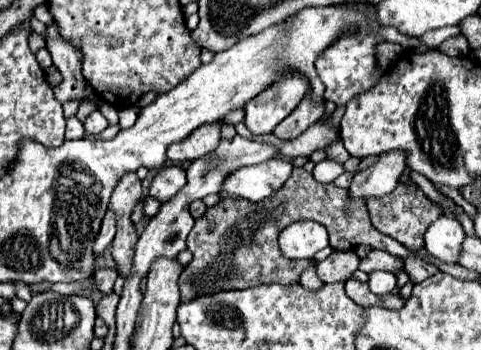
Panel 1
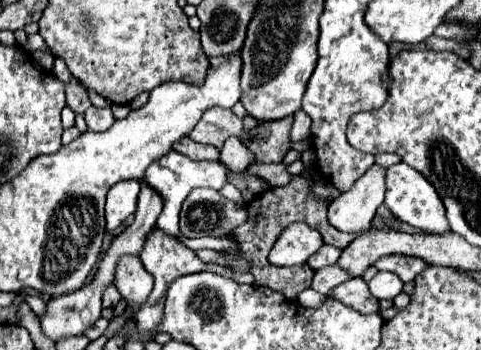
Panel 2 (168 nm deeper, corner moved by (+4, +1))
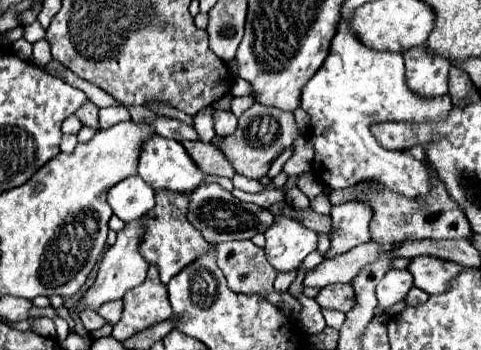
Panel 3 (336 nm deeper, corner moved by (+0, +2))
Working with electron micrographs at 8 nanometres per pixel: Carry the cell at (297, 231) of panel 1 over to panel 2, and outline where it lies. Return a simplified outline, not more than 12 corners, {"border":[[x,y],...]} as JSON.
{"border":[[291,223],[275,241],[269,261],[303,265],[323,245],[307,223]]}

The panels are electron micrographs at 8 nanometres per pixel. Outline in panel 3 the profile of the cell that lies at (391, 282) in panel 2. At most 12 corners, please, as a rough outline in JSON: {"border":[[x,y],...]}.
{"border":[[389,270],[377,284],[383,314],[401,302],[413,276],[407,270]]}

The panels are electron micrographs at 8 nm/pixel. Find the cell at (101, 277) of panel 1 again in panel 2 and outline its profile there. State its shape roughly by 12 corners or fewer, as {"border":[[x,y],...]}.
{"border":[[109,285],[103,293],[103,307],[115,307],[121,301],[117,287]]}

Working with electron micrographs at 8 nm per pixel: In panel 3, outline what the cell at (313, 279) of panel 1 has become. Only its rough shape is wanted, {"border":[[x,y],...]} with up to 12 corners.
{"border":[[321,308],[321,314],[331,328],[341,328],[345,314],[329,308]]}

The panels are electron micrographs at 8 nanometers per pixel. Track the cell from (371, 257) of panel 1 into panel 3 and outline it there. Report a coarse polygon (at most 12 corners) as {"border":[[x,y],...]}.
{"border":[[413,258],[407,270],[413,284],[427,294],[447,290],[463,268],[433,258]]}

